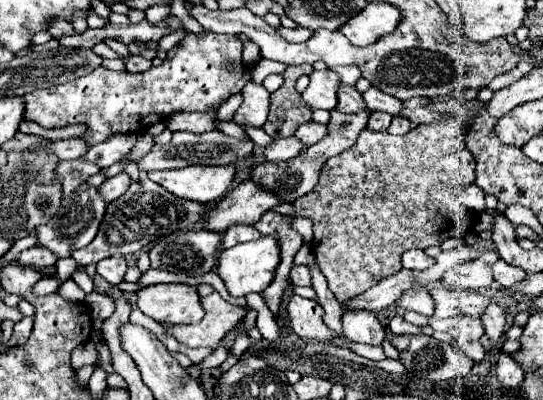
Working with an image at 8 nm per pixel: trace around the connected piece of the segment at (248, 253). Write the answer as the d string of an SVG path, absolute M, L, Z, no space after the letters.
M263 236L263 238L253 240L253 242L237 244L237 246L229 248L229 250L221 252L217 274L225 282L231 296L247 296L251 292L263 292L271 284L271 280L275 276L275 268L277 268L279 260L281 260L279 252L281 250L279 250L277 240L273 236Z

